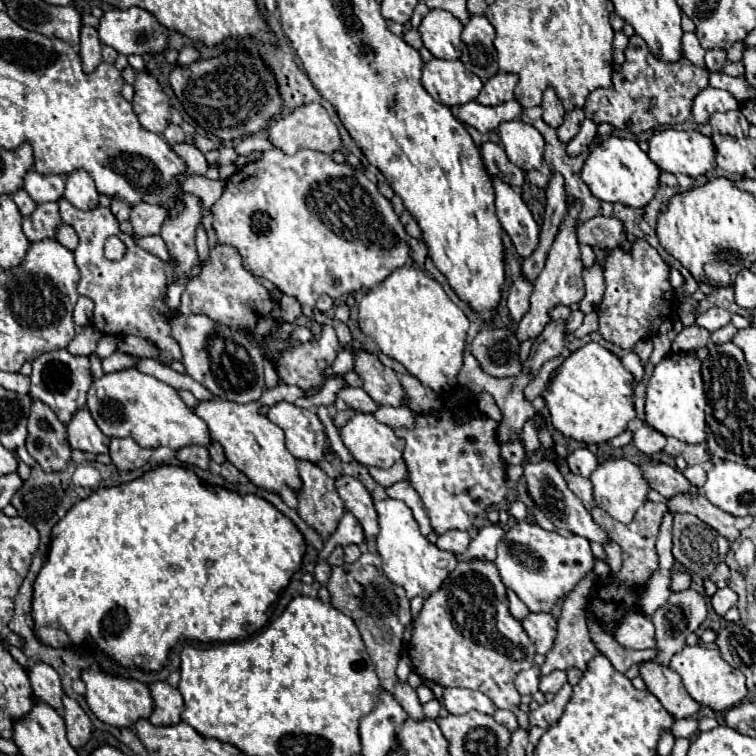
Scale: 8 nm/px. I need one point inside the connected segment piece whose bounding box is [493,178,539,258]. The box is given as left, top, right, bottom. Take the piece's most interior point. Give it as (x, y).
(516, 219)

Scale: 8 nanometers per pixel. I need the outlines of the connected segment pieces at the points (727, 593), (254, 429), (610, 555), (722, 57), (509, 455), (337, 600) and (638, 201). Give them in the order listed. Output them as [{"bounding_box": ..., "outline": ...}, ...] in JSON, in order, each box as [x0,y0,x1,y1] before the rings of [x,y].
[{"bounding_box":[711,588,737,616],"outline":[[[721,588],[711,596],[711,606],[719,616],[725,616],[725,612],[735,604],[737,604],[737,594],[731,588]]]},{"bounding_box":[193,384,309,494],"outline":[[[281,384],[279,388],[273,388],[273,390],[267,388],[259,400],[247,402],[247,404],[237,404],[217,396],[211,400],[199,400],[193,412],[207,422],[211,438],[223,446],[227,460],[235,464],[237,470],[241,470],[255,486],[261,486],[265,490],[279,494],[283,484],[291,486],[293,490],[301,486],[301,478],[297,474],[297,458],[287,450],[283,430],[279,430],[279,426],[273,426],[273,422],[267,416],[263,416],[259,410],[267,404],[275,404],[278,401],[294,403],[305,394],[309,394],[309,390]]]},{"bounding_box":[603,540,621,572],"outline":[[[611,540],[611,546],[603,546],[603,548],[605,548],[605,556],[607,556],[607,566],[613,572],[617,572],[621,568],[621,546]]]},{"bounding_box":[705,50,727,72],"outline":[[[709,50],[705,54],[705,64],[709,72],[719,72],[727,64],[727,50]]]},{"bounding_box":[501,443,525,466],"outline":[[[521,443],[501,444],[501,456],[507,466],[520,464],[524,455],[525,449]]]},{"bounding_box":[327,552,423,720],"outline":[[[369,552],[369,554],[361,554],[361,558],[359,558],[355,564],[331,566],[331,578],[329,578],[329,582],[327,582],[327,590],[329,590],[329,594],[331,594],[331,606],[333,606],[335,610],[347,614],[347,616],[355,622],[355,626],[357,626],[357,630],[359,630],[359,634],[361,634],[361,638],[363,638],[363,642],[365,642],[365,648],[367,648],[367,652],[369,652],[369,656],[371,656],[371,662],[373,662],[373,666],[375,666],[375,674],[377,674],[377,678],[379,678],[381,686],[397,696],[399,704],[407,710],[407,714],[409,714],[413,720],[421,720],[421,718],[423,718],[423,710],[421,710],[421,704],[419,704],[419,700],[417,700],[415,690],[413,690],[409,684],[399,684],[399,682],[397,682],[397,676],[395,676],[395,668],[397,668],[399,652],[401,652],[401,644],[403,644],[403,632],[405,632],[407,624],[411,622],[409,598],[405,596],[405,590],[403,590],[401,586],[395,586],[393,582],[387,580],[387,576],[385,576],[383,570],[381,570],[381,558],[379,558],[379,554],[371,554],[371,552]]]},{"bounding_box":[581,136,661,208],"outline":[[[609,136],[591,148],[591,154],[581,170],[581,180],[597,198],[605,202],[621,202],[631,208],[643,208],[659,186],[659,174],[661,170],[649,160],[635,140]]]}]

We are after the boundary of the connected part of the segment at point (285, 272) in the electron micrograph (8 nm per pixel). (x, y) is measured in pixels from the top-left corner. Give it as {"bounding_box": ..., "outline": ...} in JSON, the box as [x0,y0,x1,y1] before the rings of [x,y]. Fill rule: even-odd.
{"bounding_box":[209,148,413,340],"outline":[[[273,148],[273,150],[265,150],[261,154],[261,158],[249,162],[247,166],[243,166],[241,170],[237,170],[231,178],[227,178],[227,184],[225,184],[225,190],[221,194],[221,198],[209,208],[211,216],[213,216],[213,230],[219,238],[219,244],[227,244],[227,246],[235,246],[237,252],[241,254],[241,260],[243,260],[243,266],[247,266],[247,270],[251,270],[251,274],[259,276],[259,278],[267,278],[269,282],[273,282],[277,286],[277,290],[281,294],[287,294],[287,296],[293,296],[297,298],[297,302],[301,304],[301,310],[303,314],[311,320],[311,334],[313,334],[313,340],[319,340],[319,334],[323,330],[323,324],[315,322],[313,318],[313,312],[315,312],[315,302],[323,296],[323,294],[329,294],[331,298],[339,298],[343,294],[349,294],[349,292],[357,292],[357,290],[363,290],[363,288],[373,288],[375,284],[383,282],[393,270],[397,270],[399,266],[405,266],[405,264],[411,264],[413,260],[409,258],[409,236],[403,228],[403,224],[399,222],[399,216],[393,212],[393,206],[391,202],[379,192],[377,184],[373,184],[361,170],[355,170],[353,166],[349,164],[337,164],[333,162],[331,156],[323,154],[323,152],[315,152],[315,150],[299,150],[297,154],[293,156],[287,156],[283,154],[281,150]]]}

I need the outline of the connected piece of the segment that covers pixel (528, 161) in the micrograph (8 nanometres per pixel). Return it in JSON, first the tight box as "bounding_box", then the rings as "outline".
{"bounding_box":[499,120,543,172],"outline":[[[517,120],[499,124],[499,138],[507,152],[507,158],[523,172],[541,168],[543,164],[543,136],[531,126]]]}

